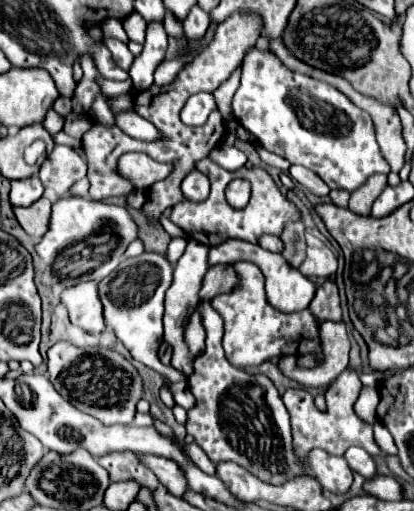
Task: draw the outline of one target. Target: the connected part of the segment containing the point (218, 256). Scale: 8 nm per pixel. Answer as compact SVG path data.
M231 240L231 244L221 244L209 250L209 266L215 264L233 264L235 260L251 260L253 264L257 264L265 276L265 292L267 292L267 300L271 302L271 306L275 306L281 312L297 312L297 310L305 310L313 296L317 286L305 278L297 268L293 268L281 254L275 252L267 252L261 246L255 244L243 244L243 240Z

